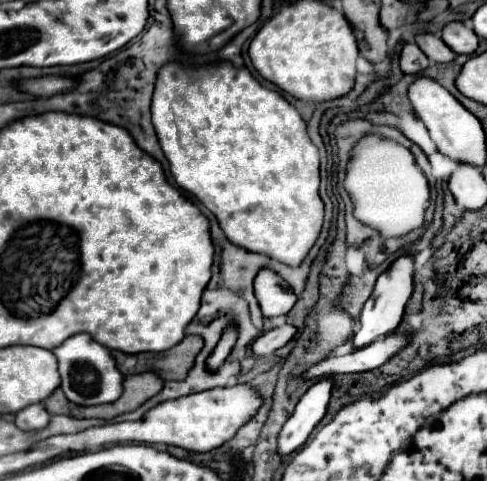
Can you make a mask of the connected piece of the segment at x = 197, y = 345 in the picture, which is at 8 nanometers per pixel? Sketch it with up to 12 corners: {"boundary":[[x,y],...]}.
{"boundary":[[185,336],[161,354],[113,352],[123,376],[153,372],[185,380],[201,352],[199,336]]}

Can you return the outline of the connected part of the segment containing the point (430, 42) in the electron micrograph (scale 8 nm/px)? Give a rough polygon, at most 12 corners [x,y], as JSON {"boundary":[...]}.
{"boundary":[[419,34],[415,42],[435,64],[455,58],[435,34]]}

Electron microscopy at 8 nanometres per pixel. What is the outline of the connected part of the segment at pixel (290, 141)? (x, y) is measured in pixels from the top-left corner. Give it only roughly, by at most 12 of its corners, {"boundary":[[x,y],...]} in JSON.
{"boundary":[[227,62],[165,64],[171,174],[231,244],[293,268],[323,226],[319,150]]}

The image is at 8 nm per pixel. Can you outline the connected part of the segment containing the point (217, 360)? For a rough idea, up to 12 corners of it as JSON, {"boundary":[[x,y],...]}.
{"boundary":[[233,326],[225,330],[221,342],[209,356],[211,370],[229,356],[235,342]]}

